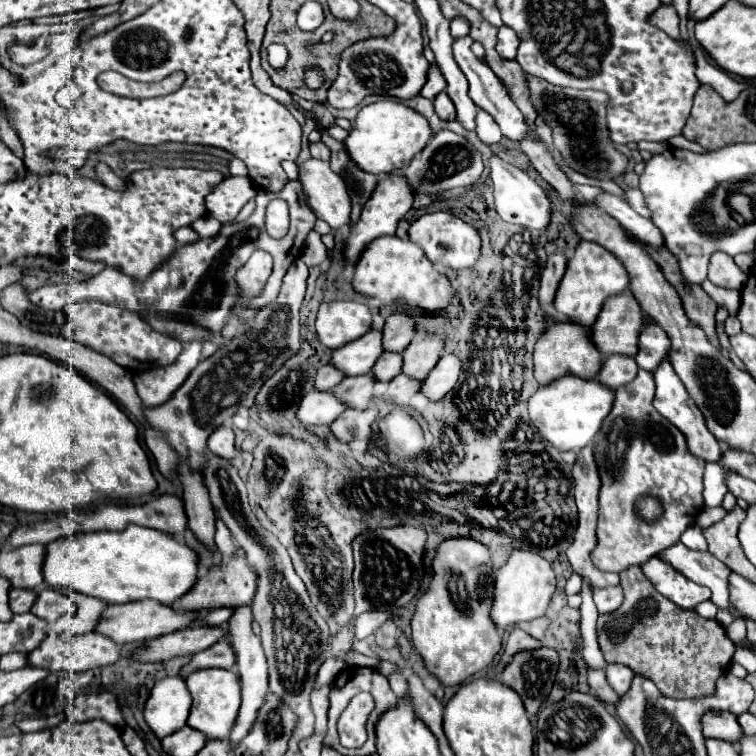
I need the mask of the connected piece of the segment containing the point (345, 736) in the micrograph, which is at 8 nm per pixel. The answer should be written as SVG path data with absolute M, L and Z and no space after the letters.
M357 694L352 698L337 722L337 731L341 745L347 748L359 748L367 740L367 718L373 712L375 702L369 694Z

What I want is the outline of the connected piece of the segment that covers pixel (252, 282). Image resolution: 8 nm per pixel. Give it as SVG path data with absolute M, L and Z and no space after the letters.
M267 252L253 254L237 272L237 282L243 288L243 296L259 296L269 274L273 270L273 258Z

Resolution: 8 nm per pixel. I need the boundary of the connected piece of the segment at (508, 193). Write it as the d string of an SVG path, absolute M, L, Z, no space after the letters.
M493 156L489 160L489 164L491 164L493 198L495 198L497 214L509 224L517 224L517 226L533 228L533 230L545 230L549 226L549 220L551 220L551 204L547 200L543 188L535 180L531 180L529 174L525 174L517 166L503 162L497 156Z

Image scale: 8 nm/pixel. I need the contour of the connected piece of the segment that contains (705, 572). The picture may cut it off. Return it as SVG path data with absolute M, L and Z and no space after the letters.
M677 542L661 550L657 558L665 560L675 572L683 574L695 584L707 586L713 592L711 600L719 608L727 608L737 614L737 610L729 602L729 590L727 590L727 576L731 570L725 568L725 564L721 564L717 558L713 558L711 552L695 552L685 548L681 542Z

